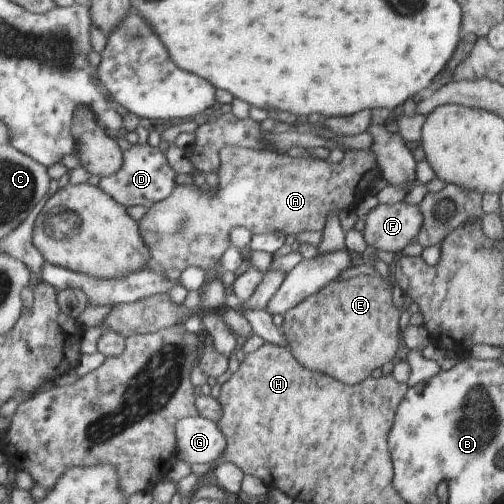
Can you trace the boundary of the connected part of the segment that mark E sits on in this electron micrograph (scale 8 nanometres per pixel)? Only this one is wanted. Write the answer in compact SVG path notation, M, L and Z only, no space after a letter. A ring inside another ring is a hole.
M366 274L334 281L316 294L312 294L284 317L281 329L291 354L306 368L320 370L344 384L358 384L371 377L376 368L396 361L400 344L402 309L392 300L393 287L387 278ZM362 354L366 362L362 366Z

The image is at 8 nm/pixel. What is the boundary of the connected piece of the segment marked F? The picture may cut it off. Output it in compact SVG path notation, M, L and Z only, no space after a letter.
M404 201L396 204L379 204L365 218L364 240L368 246L400 255L412 239L417 239L424 216L418 204Z

